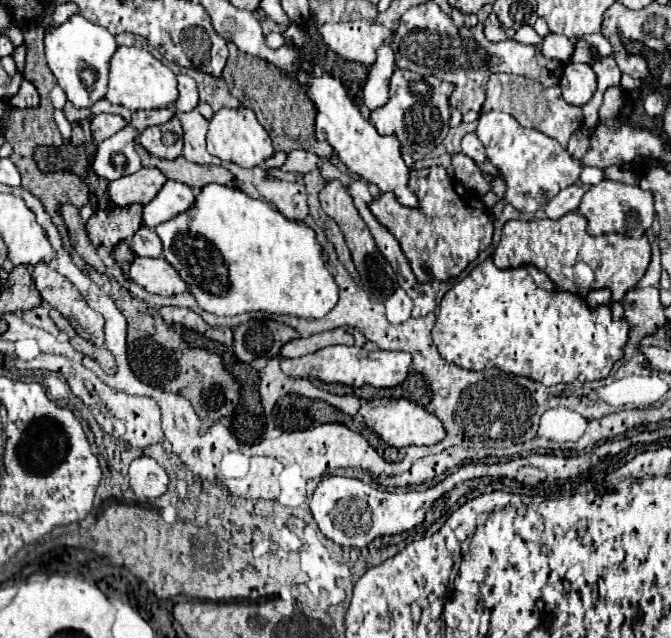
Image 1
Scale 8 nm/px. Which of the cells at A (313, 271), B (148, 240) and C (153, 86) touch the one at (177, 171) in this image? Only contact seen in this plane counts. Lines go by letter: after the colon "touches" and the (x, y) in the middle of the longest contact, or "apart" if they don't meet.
A: touches (217, 183)
B: apart
C: apart

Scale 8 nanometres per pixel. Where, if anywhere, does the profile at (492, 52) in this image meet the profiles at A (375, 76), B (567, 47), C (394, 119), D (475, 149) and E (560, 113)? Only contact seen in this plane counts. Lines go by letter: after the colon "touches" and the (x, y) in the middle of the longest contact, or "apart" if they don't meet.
A: touches (393, 52)
B: touches (548, 58)
C: touches (435, 77)
D: apart
E: touches (486, 84)

